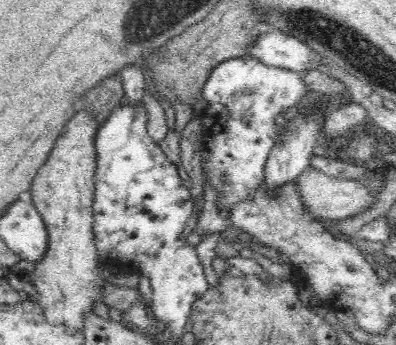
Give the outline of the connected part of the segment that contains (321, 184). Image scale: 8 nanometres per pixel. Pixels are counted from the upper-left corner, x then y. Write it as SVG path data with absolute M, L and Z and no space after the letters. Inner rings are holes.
M307 167L294 182L298 185L298 191L300 191L302 207L317 219L344 220L369 209L375 203L374 197L359 180L336 179L313 167Z

